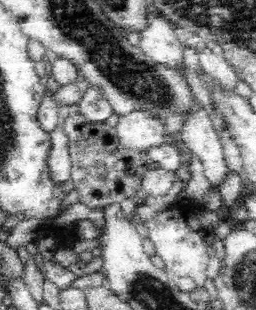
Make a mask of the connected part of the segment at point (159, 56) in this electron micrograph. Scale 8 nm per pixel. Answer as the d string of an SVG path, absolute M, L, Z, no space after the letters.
M151 17L145 29L141 31L139 49L156 62L166 63L168 67L180 69L185 63L183 61L185 46L179 41L177 34L175 34L175 28L176 26L165 18Z

